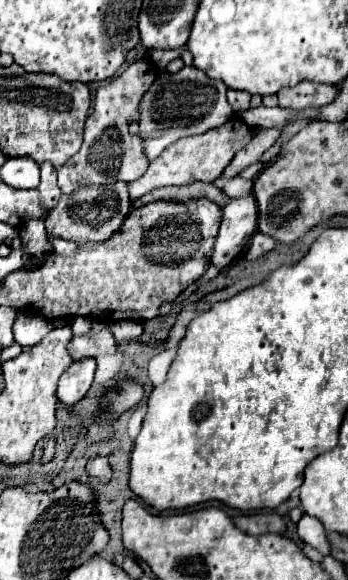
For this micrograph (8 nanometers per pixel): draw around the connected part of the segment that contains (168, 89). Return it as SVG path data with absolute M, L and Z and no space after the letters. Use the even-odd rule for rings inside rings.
M184 66L178 74L170 74L170 78L166 78L166 74L158 76L154 86L144 94L140 106L140 136L146 144L148 160L158 158L166 146L184 136L204 134L226 124L226 120L234 116L234 110L226 100L226 90L222 80L212 80L194 66Z

